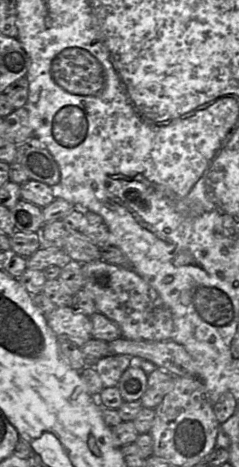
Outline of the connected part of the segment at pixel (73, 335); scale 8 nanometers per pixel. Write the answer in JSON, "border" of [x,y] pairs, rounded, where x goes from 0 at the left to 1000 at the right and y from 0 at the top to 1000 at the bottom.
{"border":[[[301,655],[238,657],[188,675],[201,696],[243,724],[276,724],[343,743],[385,724],[385,690],[372,677]]]}

